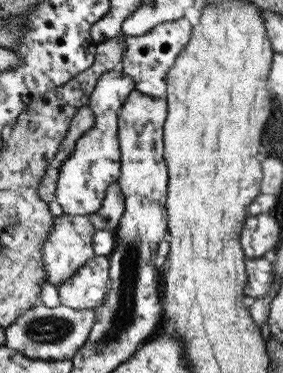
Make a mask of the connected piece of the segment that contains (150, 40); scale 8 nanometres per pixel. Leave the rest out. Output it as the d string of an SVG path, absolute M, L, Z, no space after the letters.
M186 18L175 21L163 22L147 33L140 36L125 36L125 53L123 53L123 69L126 74L135 77L139 81L139 91L151 97L163 97L167 95L167 73L175 65L177 56L189 43L193 25Z

